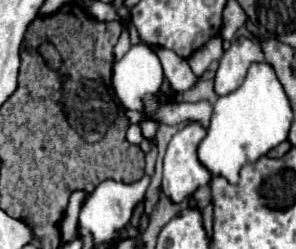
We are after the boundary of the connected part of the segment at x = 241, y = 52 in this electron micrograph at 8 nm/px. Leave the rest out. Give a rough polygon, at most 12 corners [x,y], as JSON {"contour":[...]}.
{"contour":[[238,37],[220,59],[216,93],[238,89],[250,63],[264,61],[260,43]]}

